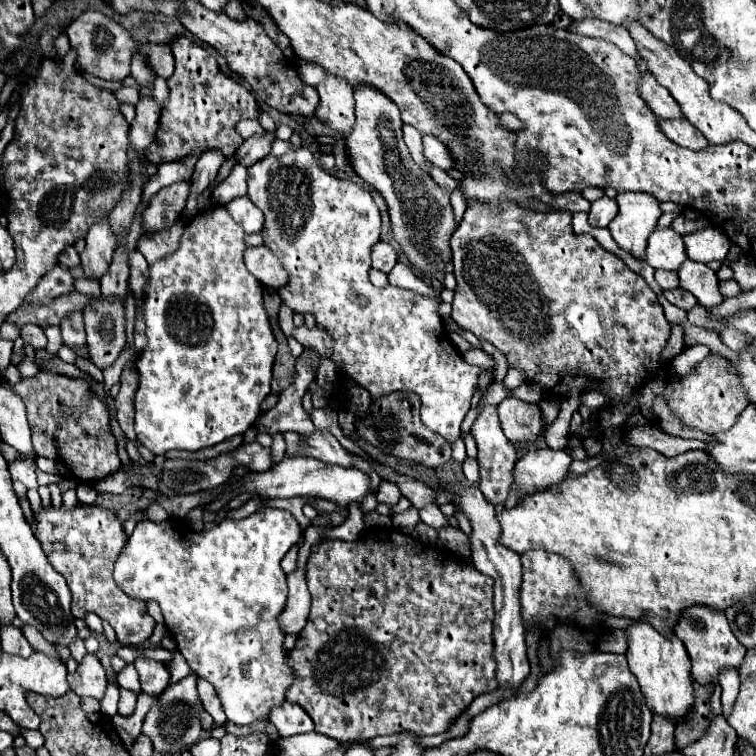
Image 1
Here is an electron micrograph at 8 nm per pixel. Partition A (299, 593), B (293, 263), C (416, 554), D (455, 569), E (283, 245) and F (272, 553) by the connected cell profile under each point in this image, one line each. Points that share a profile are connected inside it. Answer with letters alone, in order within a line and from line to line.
A
B E
C D
F

